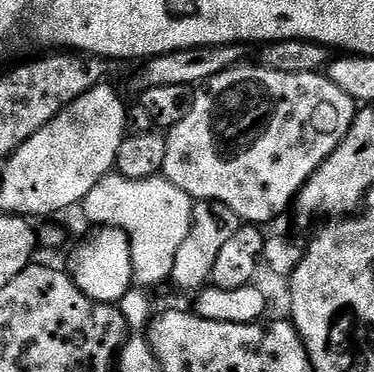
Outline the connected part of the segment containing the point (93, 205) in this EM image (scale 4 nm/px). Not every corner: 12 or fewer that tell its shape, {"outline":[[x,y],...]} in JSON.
{"outline":[[113,173],[90,189],[92,225],[128,235],[135,282],[171,276],[193,199],[169,179]]}

